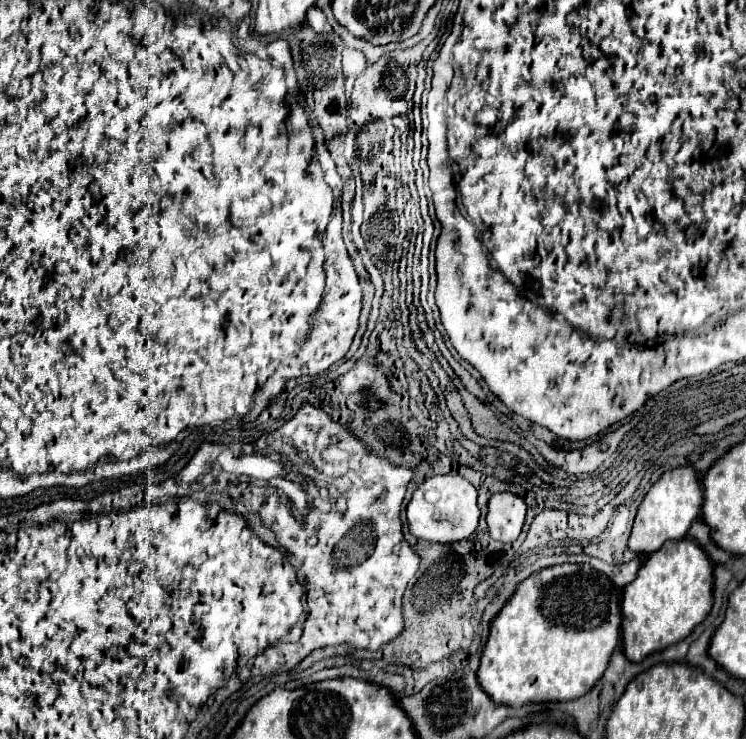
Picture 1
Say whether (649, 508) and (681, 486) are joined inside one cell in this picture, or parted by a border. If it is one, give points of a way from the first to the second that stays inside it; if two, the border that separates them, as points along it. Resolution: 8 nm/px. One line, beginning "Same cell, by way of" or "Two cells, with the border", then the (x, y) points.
Same cell, by way of (668, 501)

